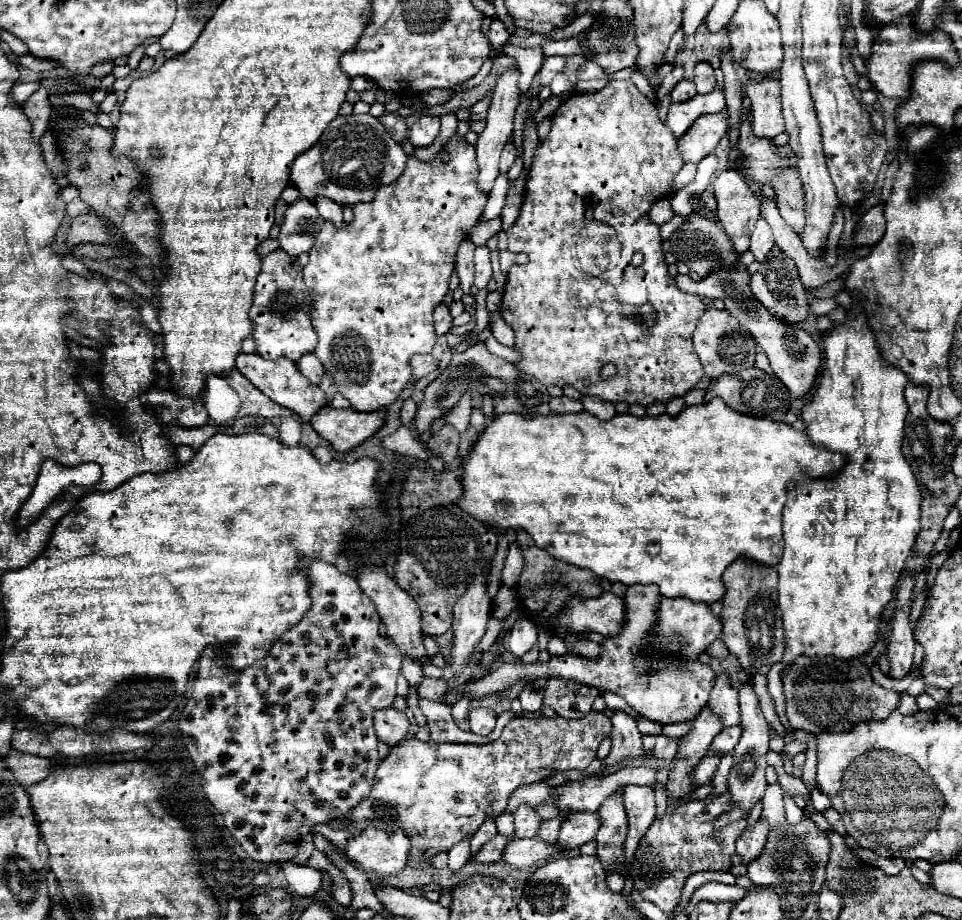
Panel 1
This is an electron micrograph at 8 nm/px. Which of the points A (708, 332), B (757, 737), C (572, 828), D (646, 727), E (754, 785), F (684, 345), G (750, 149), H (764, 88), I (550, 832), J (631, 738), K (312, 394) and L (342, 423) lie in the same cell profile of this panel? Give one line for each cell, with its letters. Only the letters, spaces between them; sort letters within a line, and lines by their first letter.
A
B E
C
D
F
G
H
I
J
K
L

